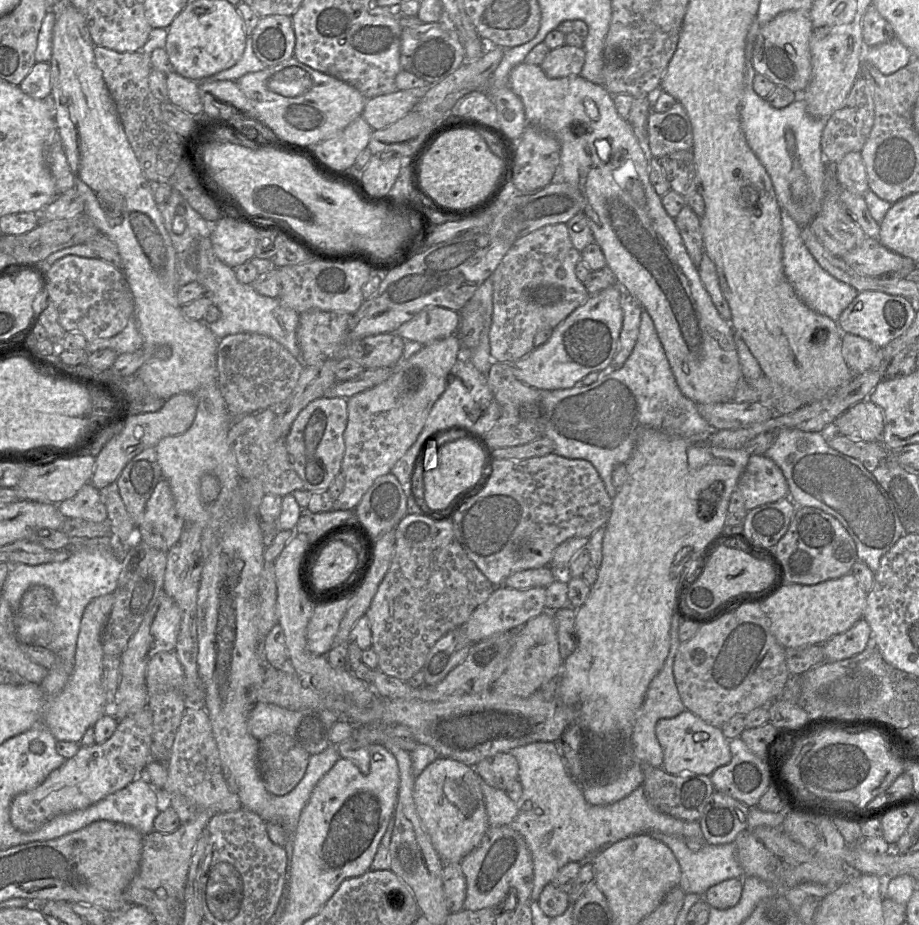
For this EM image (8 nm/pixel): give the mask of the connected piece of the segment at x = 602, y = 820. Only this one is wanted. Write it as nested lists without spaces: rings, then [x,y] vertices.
[[[534,742],[509,751],[518,762],[518,780],[522,785],[519,800],[512,800],[507,793],[496,786],[488,785],[480,778],[486,813],[490,826],[508,826],[520,833],[531,853],[533,861],[533,889],[531,901],[538,903],[543,888],[552,883],[560,868],[570,862],[580,862],[590,854],[599,853],[612,844],[628,837],[643,833],[661,833],[683,839],[704,839],[700,824],[676,819],[655,810],[647,801],[642,786],[631,794],[610,805],[589,804],[583,794],[582,786],[568,772],[566,763],[556,742]]]

